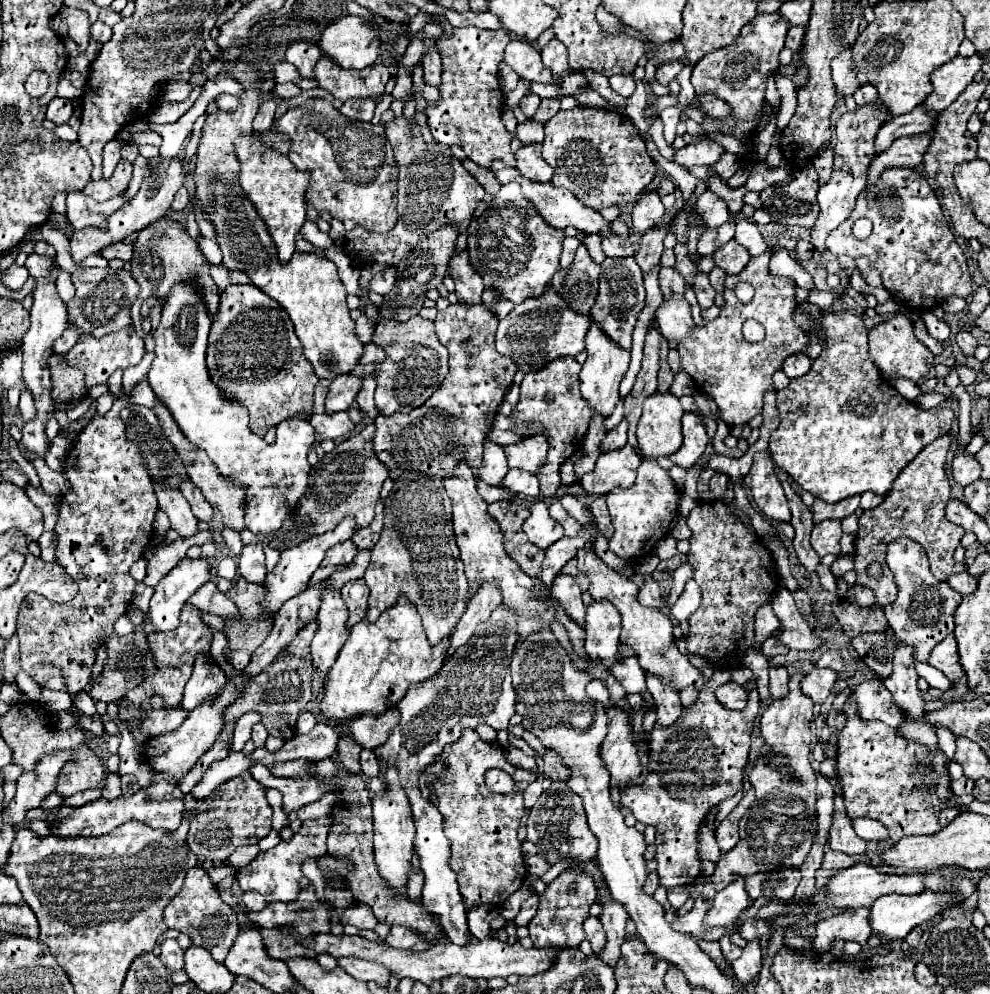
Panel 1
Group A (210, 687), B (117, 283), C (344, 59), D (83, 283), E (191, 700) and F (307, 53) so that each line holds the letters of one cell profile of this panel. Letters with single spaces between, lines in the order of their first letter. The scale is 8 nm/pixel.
A E
B D
C
F

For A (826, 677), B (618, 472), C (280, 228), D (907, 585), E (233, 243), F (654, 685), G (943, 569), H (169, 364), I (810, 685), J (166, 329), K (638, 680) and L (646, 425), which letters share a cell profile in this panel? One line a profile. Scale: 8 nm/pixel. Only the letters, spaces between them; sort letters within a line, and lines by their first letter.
A I
B
C
D
E
F
G
H J
K
L

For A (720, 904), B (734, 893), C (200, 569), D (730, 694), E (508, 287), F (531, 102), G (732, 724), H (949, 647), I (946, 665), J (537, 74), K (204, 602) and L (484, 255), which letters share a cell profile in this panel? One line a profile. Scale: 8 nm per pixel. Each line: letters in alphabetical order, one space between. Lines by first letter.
A B
C
D
E L
F
G
H I
J
K

